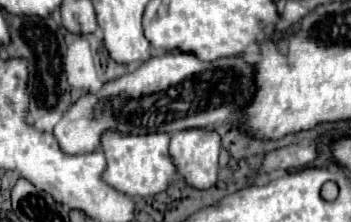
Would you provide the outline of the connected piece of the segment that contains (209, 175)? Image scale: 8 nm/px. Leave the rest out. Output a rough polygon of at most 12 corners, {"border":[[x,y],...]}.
{"border":[[216,132],[172,134],[170,158],[188,186],[216,184]]}

